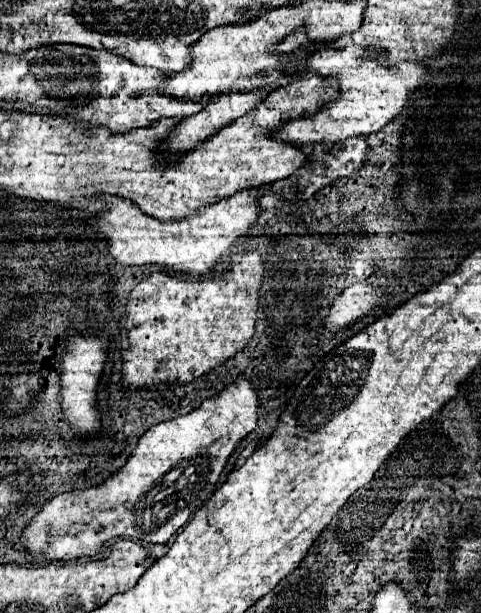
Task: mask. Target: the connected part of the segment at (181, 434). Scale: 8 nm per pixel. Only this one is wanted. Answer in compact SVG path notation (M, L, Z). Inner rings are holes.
M240 377L236 385L220 391L218 397L206 399L196 411L150 427L140 437L134 453L128 457L128 463L120 469L118 475L86 491L56 495L22 531L22 543L26 545L28 553L34 557L48 555L50 559L62 559L62 561L78 559L78 557L94 557L102 547L106 547L108 541L118 537L140 539L152 545L166 543L180 527L184 527L190 521L196 509L200 509L208 501L208 495L216 491L216 483L220 479L220 473L230 453L250 431L254 431L258 409L260 407L258 407L256 389L248 379Z

